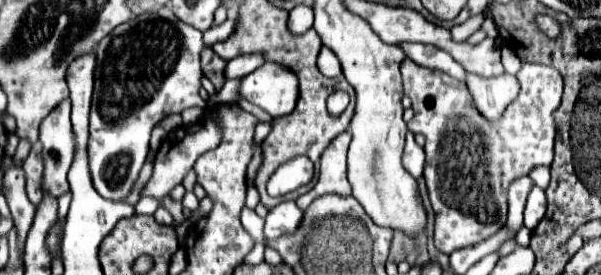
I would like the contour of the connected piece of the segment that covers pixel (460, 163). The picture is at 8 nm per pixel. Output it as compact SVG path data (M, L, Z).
M403 59L401 63L403 75L403 89L405 95L413 101L413 119L407 123L409 131L425 135L425 181L429 199L435 211L435 247L441 253L453 253L461 247L471 247L485 241L489 235L497 233L507 221L507 179L509 177L523 177L537 165L549 167L553 161L553 139L555 139L555 121L553 111L561 103L563 93L563 79L557 69L545 65L523 65L519 71L521 93L503 113L497 123L489 123L483 115L473 107L473 97L469 95L467 87L445 75L443 71L427 71L413 63L411 59Z

